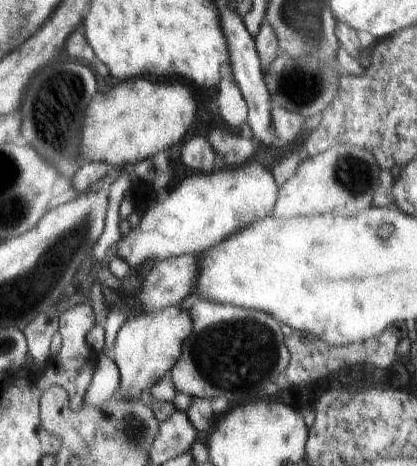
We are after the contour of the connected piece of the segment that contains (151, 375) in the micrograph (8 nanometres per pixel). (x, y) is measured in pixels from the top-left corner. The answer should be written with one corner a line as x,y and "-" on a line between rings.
166,308
156,314
139,314
130,317
116,334
116,342
111,352
114,364
120,374
120,396
124,400
136,400
144,390
168,376
182,354
183,342
196,330
193,328
195,316
189,310

